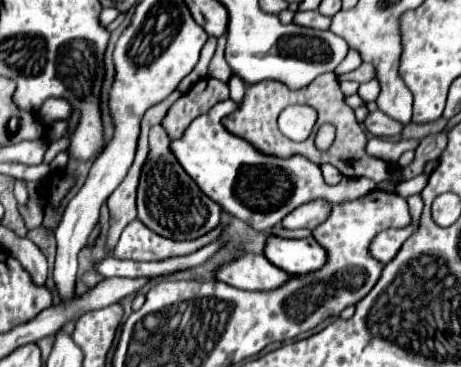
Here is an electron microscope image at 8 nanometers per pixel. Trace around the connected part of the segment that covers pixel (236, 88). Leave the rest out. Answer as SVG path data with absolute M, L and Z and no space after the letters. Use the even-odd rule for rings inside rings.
M231 77L231 81L229 81L229 89L231 89L231 99L233 101L237 101L237 103L241 103L241 99L243 99L243 95L245 95L245 89L247 89L247 85L239 79L239 77Z

